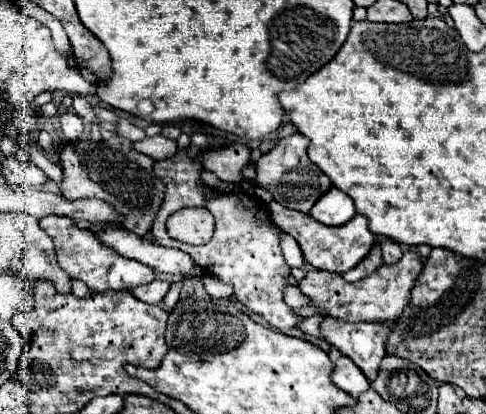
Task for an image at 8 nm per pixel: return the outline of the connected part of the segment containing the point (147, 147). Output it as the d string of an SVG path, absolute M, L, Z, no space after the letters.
M156 135L156 137L146 137L142 141L132 143L132 147L144 155L150 155L154 161L172 157L178 151L178 145L175 140L167 139L164 135Z

